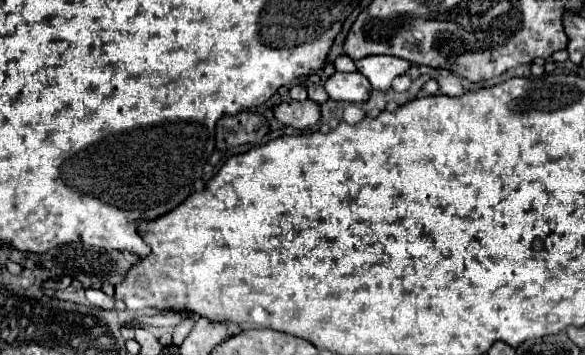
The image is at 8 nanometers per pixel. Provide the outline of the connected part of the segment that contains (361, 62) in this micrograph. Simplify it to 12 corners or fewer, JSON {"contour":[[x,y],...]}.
{"contour":[[392,55],[356,61],[374,89],[388,91],[394,77],[412,65]]}

